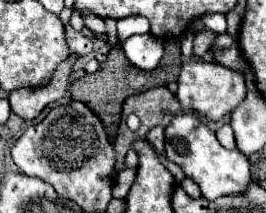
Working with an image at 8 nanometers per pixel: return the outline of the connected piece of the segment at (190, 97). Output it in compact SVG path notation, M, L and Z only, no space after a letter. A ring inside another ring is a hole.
M188 32L182 38L182 72L178 76L178 90L176 96L180 100L180 106L184 110L192 110L206 120L220 120L222 116L230 114L244 98L246 98L246 86L244 76L240 72L232 72L230 68L224 68L220 64L208 64L208 62L196 62L192 60L192 40L194 34Z

